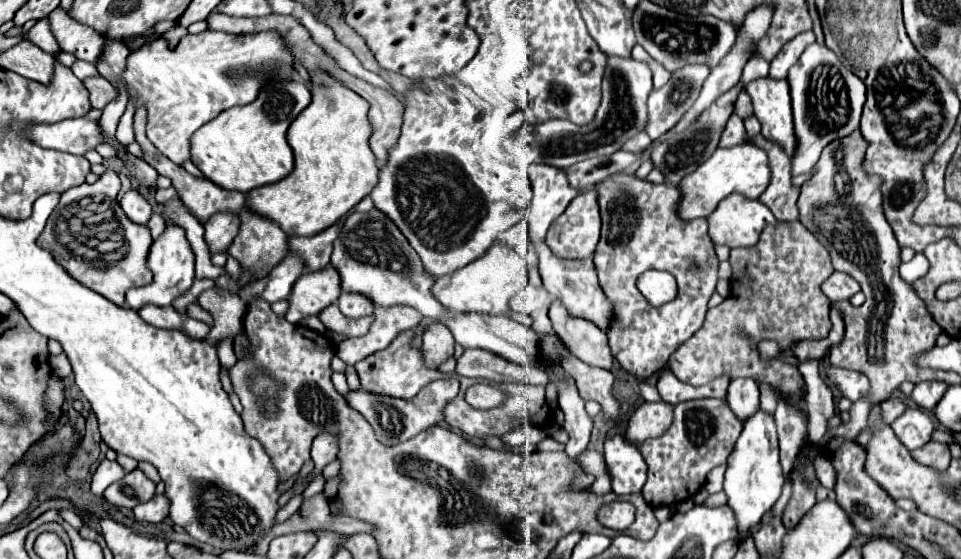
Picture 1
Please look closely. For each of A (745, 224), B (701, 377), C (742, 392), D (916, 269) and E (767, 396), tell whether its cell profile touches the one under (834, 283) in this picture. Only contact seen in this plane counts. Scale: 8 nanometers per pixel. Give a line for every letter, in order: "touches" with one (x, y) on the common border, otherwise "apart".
A: apart
B: touches (823, 291)
C: apart
D: apart
E: apart

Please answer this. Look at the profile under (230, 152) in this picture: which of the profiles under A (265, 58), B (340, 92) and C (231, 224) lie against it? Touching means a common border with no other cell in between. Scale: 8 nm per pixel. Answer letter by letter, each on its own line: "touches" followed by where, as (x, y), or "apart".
A: touches (234, 106)
B: touches (288, 145)
C: apart

